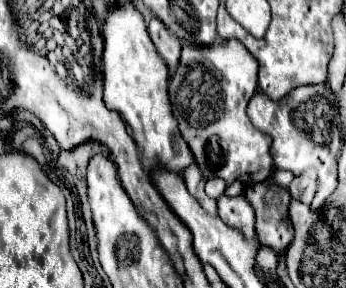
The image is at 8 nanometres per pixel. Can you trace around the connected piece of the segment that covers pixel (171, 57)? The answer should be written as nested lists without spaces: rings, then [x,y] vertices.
[[[155,17],[151,19],[147,29],[149,29],[149,37],[153,39],[159,55],[165,59],[169,71],[175,71],[179,63],[179,55],[181,55],[181,39],[173,35],[171,31],[167,31],[167,27],[163,27],[163,23]]]

